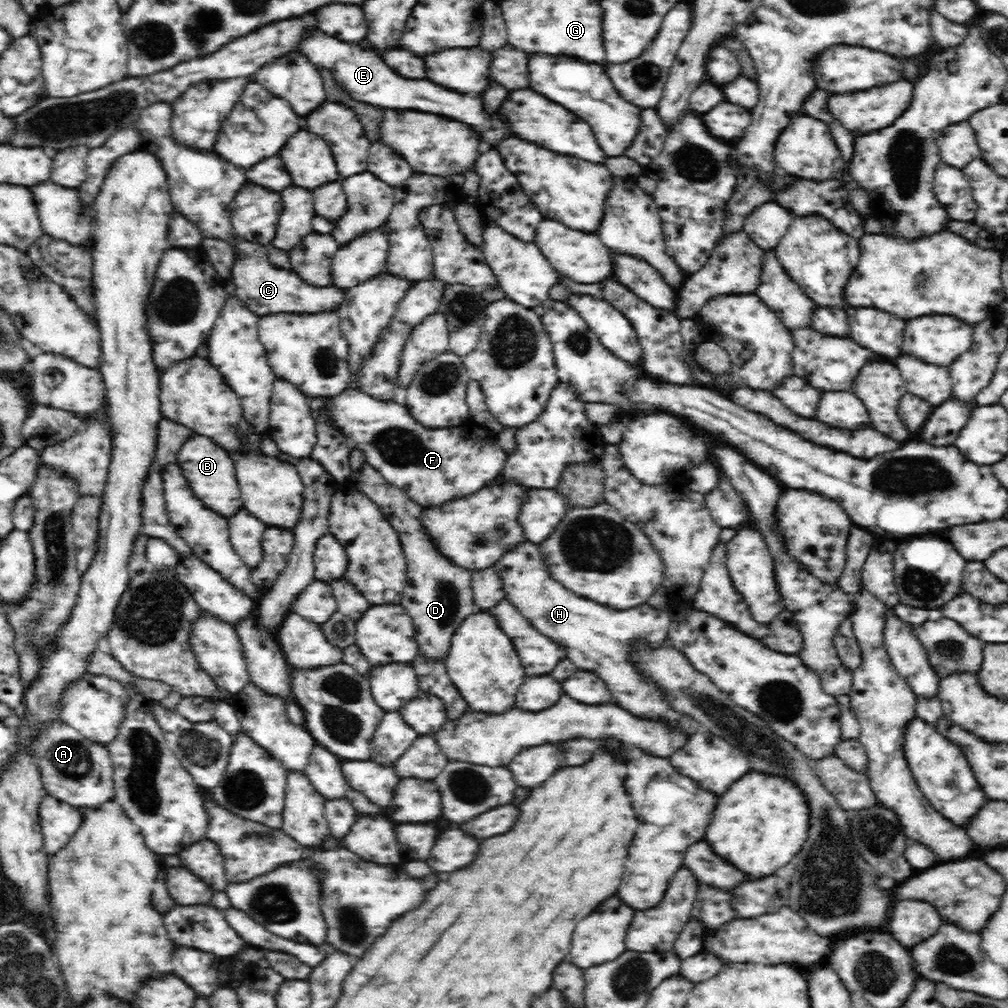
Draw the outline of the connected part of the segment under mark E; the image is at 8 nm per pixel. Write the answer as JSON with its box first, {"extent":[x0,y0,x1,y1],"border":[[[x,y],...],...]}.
{"extent":[292,30,512,144],"border":[[[317,30],[309,38],[304,38],[297,48],[292,51],[303,53],[305,57],[317,69],[329,69],[335,77],[338,87],[344,89],[350,98],[382,106],[382,108],[406,108],[406,110],[420,110],[420,112],[432,112],[442,116],[452,116],[454,120],[462,120],[474,130],[482,132],[484,142],[498,144],[504,138],[510,138],[512,132],[506,128],[506,124],[498,116],[486,116],[482,100],[476,100],[472,96],[464,96],[458,92],[450,92],[446,88],[440,88],[434,82],[428,80],[406,80],[398,76],[394,70],[390,70],[380,55],[373,50],[367,50],[359,43],[345,43],[322,31]]]}

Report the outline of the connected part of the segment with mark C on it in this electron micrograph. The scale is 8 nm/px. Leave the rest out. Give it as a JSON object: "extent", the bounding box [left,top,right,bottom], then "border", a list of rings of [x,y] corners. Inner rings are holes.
{"extent":[229,238,346,317],"border":[[[231,238],[234,246],[234,255],[237,260],[233,264],[229,275],[230,280],[236,285],[236,298],[244,307],[251,309],[259,317],[272,313],[319,313],[321,310],[337,310],[344,303],[346,290],[334,285],[314,288],[311,284],[304,284],[300,276],[290,270],[276,268],[268,261],[267,247],[253,244],[243,238]]]}

